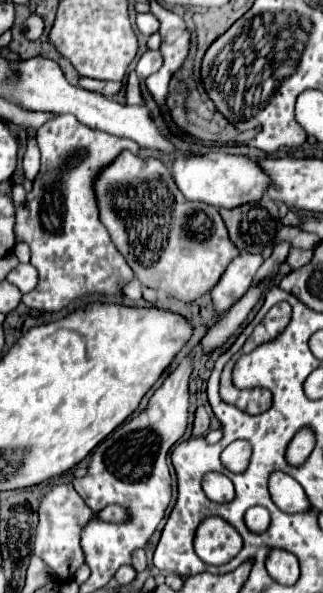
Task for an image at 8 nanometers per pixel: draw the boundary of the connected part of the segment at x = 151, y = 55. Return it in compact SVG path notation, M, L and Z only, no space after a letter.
M148 50L136 64L136 74L140 76L140 80L146 80L150 74L154 74L160 66L162 66L162 54L160 50Z

